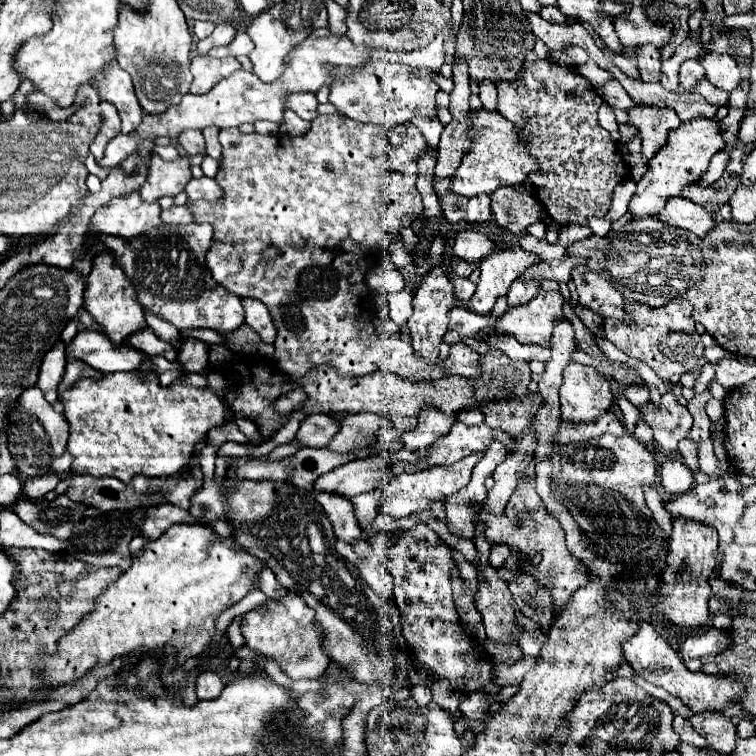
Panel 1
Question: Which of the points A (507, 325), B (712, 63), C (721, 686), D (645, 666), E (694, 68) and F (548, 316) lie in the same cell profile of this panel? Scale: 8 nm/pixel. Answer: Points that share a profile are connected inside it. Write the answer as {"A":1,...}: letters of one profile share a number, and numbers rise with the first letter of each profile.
{"A":1,"B":2,"C":3,"D":3,"E":4,"F":1}

